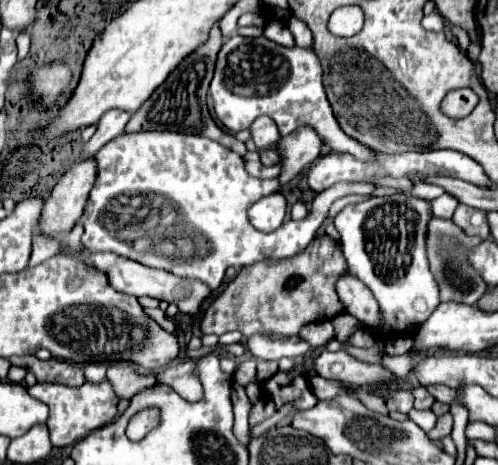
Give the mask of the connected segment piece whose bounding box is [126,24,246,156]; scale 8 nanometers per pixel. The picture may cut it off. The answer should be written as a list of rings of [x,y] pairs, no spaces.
[[[214,24],[208,40],[202,46],[198,46],[198,50],[194,50],[194,54],[188,54],[176,66],[176,70],[170,72],[166,82],[162,82],[162,86],[158,86],[158,90],[154,90],[154,94],[138,108],[138,112],[132,114],[130,122],[126,124],[126,132],[132,134],[132,132],[146,132],[146,130],[170,130],[170,132],[202,134],[202,136],[216,140],[218,144],[238,152],[240,156],[244,156],[246,154],[244,142],[238,142],[232,134],[218,128],[216,122],[210,118],[208,106],[206,106],[208,84],[212,80],[214,62],[216,62],[216,56],[218,56],[218,50],[222,48],[222,44],[224,44],[224,36],[220,32],[220,26]]]

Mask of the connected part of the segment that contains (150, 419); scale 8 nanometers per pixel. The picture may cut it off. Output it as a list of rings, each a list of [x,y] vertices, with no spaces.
[[[148,408],[148,410],[138,412],[138,414],[130,420],[126,434],[128,434],[130,440],[140,440],[140,438],[144,438],[156,424],[158,424],[158,410]]]

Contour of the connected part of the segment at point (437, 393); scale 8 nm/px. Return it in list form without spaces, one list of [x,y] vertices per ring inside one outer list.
[[[430,386],[428,390],[438,402],[444,402],[444,404],[450,404],[454,398],[458,398],[458,392],[448,386]]]

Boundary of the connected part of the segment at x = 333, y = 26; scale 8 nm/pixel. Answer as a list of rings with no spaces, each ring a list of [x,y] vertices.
[[[344,6],[332,14],[328,28],[336,36],[354,36],[362,30],[362,24],[364,24],[362,10],[358,6]]]

